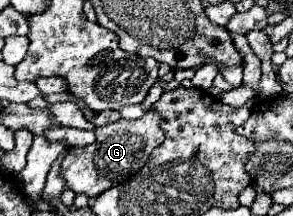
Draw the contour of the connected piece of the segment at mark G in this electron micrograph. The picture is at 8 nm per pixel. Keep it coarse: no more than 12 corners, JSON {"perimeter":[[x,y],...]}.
{"perimeter":[[158,115],[96,127],[62,177],[96,199],[128,181],[164,141]]}

